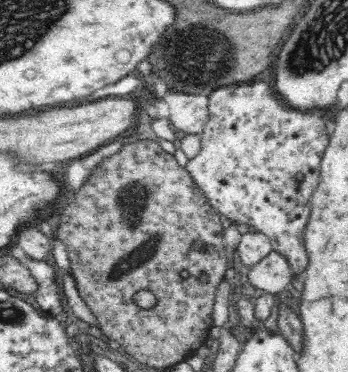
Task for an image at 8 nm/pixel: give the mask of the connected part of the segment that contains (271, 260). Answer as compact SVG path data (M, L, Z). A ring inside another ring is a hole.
M273 250L257 265L248 269L245 277L254 289L258 288L274 295L289 289L292 274L293 270L287 256Z

